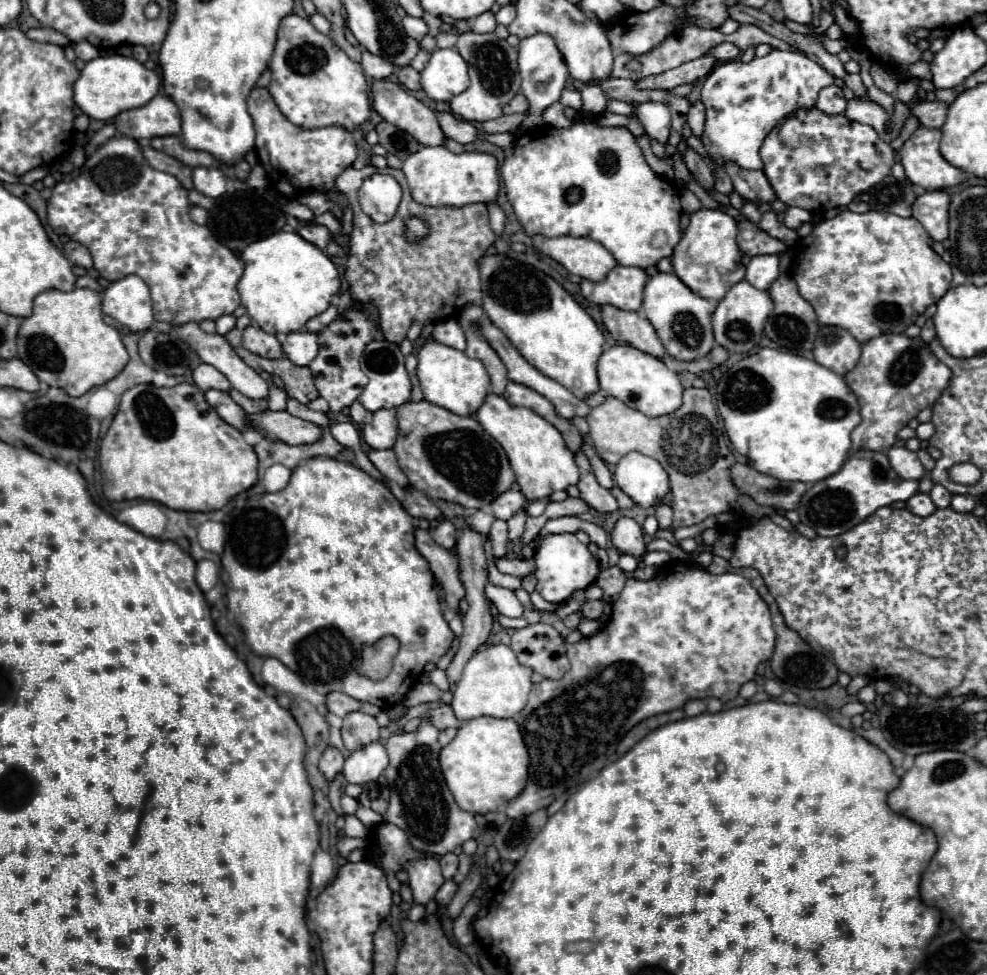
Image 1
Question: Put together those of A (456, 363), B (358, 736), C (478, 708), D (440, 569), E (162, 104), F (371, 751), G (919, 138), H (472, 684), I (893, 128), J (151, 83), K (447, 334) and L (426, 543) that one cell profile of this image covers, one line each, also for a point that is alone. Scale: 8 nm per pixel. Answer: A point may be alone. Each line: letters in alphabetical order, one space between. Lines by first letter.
A
B
C H
D L
E
F
G
I
J
K

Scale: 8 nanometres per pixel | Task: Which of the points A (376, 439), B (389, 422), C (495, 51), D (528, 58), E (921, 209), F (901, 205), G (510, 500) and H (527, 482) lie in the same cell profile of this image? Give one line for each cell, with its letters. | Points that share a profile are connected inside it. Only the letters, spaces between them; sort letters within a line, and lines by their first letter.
A B
C
D
E
F
G
H

